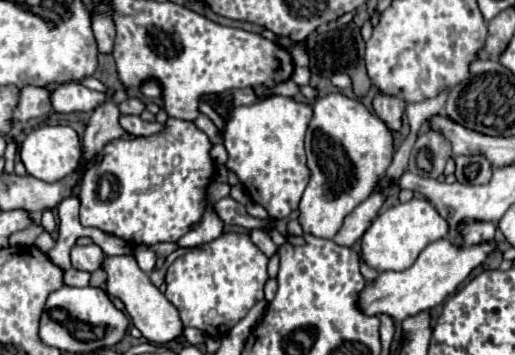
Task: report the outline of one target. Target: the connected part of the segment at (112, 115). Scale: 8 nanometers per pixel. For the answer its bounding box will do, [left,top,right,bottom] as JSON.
[80,103,134,167]

